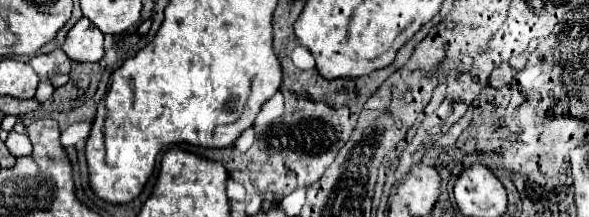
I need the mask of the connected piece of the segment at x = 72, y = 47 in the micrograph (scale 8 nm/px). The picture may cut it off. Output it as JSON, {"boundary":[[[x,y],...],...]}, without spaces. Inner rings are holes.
{"boundary":[[[82,17],[70,29],[62,49],[72,61],[96,63],[104,57],[104,35],[96,25],[92,25],[86,17]]]}

